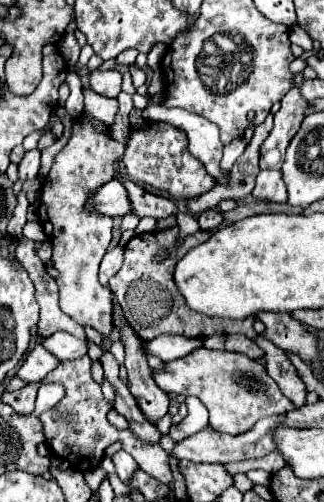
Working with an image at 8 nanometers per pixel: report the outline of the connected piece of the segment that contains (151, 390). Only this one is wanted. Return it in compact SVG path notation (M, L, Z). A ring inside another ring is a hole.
M114 305L114 327L120 331L120 341L126 347L126 369L130 379L130 393L136 397L142 413L150 421L158 421L170 407L170 397L152 381L146 355L142 351L142 341L134 329L126 323L120 305Z

